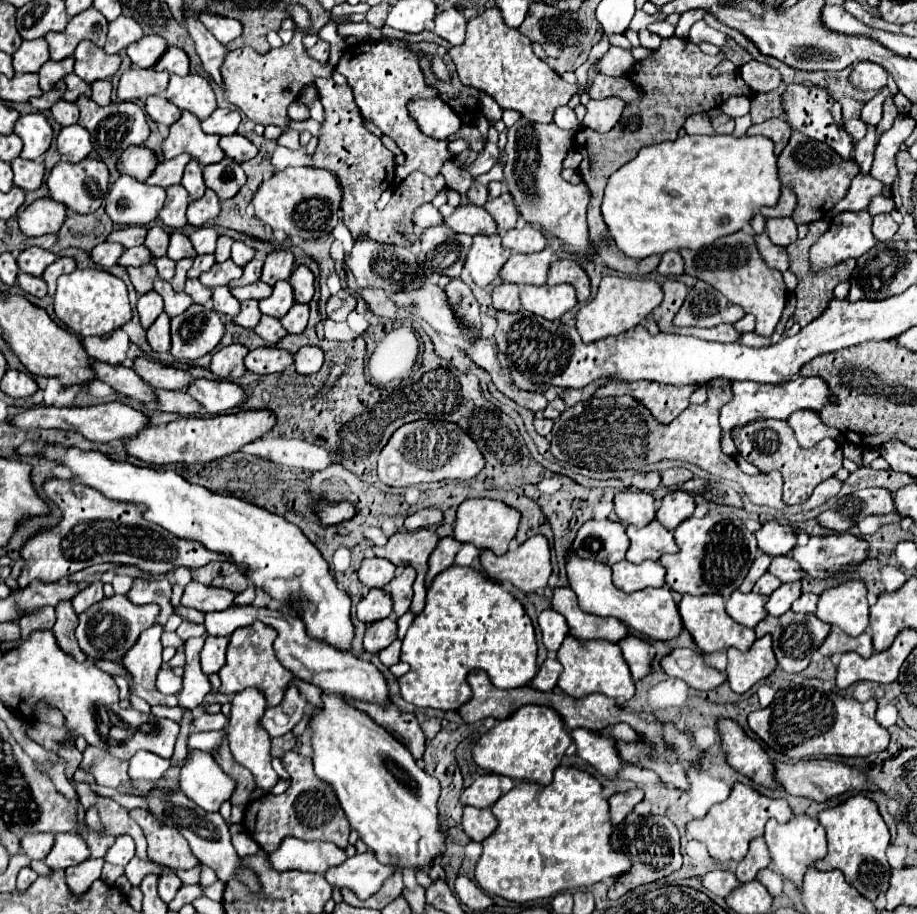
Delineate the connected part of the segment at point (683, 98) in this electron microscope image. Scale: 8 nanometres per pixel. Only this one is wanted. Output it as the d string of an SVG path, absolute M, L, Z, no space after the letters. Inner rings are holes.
M668 37L650 57L638 61L630 73L630 79L642 91L640 103L638 101L628 103L616 127L608 133L598 133L586 127L576 131L574 149L584 155L578 169L580 169L582 181L588 185L590 195L592 195L592 201L588 207L588 229L590 229L588 233L592 239L592 247L596 247L596 255L592 255L596 263L612 267L624 275L636 275L636 277L656 271L660 263L660 255L652 255L648 259L628 259L616 247L616 243L612 243L612 235L608 235L608 225L600 217L602 193L604 193L608 177L616 171L616 167L622 167L624 163L632 161L638 155L638 151L646 145L674 141L678 137L678 129L684 125L684 121L689 116L720 107L732 95L754 97L750 87L742 81L740 69L734 69L732 73L724 73L712 79L710 71L716 67L718 61L722 61L722 55L706 55L698 49L698 45L694 45L688 39Z

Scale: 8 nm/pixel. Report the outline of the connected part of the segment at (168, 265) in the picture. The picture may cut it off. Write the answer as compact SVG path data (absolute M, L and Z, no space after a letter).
M160 257L160 259L154 261L154 265L158 267L158 275L160 275L162 279L170 281L170 279L174 277L174 265L176 265L176 261L172 261L172 259L168 259L168 257Z

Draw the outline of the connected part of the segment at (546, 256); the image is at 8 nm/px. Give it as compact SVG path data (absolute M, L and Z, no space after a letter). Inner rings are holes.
M542 249L538 253L522 255L514 253L500 271L500 277L508 283L532 283L544 285L548 279L548 269L552 263L552 249Z

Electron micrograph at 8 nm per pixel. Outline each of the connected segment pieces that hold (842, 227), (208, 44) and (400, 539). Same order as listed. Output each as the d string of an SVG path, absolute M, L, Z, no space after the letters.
M864 209L858 213L838 213L828 231L810 247L812 271L836 267L844 259L858 259L876 245L872 235L872 215Z
M184 5L184 27L188 29L190 37L196 43L196 53L202 59L202 67L210 73L210 77L222 85L222 77L220 77L220 65L228 53L226 45L222 45L200 21L196 15L192 15L192 11L188 11L188 7Z
M418 529L414 533L402 531L394 533L386 545L372 547L376 557L384 557L394 565L412 565L416 569L416 585L414 585L414 601L412 611L418 615L424 609L426 599L426 573L428 573L428 557L434 551L438 537L428 529Z

